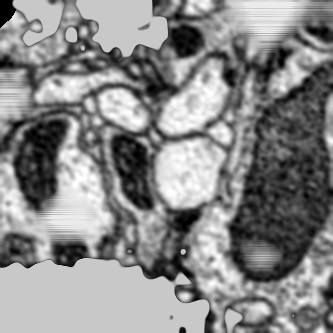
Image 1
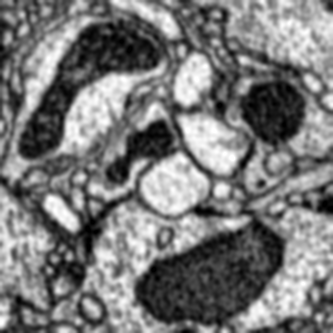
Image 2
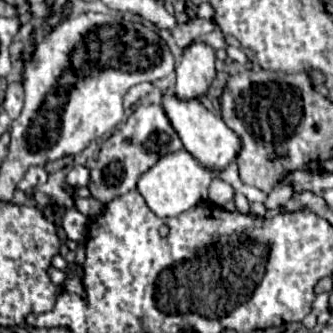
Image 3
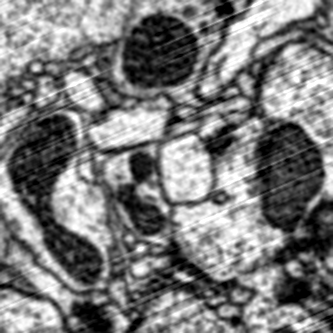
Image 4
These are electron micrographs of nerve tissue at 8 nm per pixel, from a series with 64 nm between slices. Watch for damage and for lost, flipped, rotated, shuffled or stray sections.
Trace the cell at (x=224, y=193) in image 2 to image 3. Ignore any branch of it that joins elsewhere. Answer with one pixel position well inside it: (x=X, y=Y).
(x=221, y=192)

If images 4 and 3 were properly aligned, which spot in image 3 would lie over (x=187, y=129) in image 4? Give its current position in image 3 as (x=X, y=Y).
(x=209, y=169)

